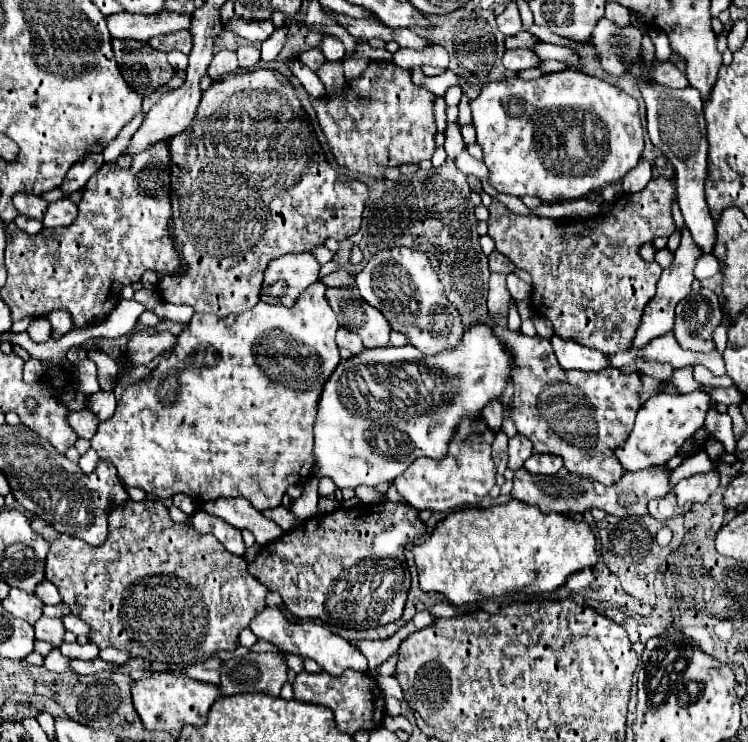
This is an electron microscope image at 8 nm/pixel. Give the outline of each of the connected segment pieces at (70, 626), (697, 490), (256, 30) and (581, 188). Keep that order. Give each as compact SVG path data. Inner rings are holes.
M72 613L62 615L60 619L62 619L62 623L64 623L64 627L66 627L68 631L72 631L72 633L76 633L76 635L88 635L88 625L82 623L78 617L74 617Z
M716 469L702 473L702 475L692 475L688 479L682 479L676 487L674 493L678 497L678 505L684 505L686 501L690 503L706 503L712 491L720 485L720 475Z
M234 17L230 21L224 21L224 29L236 33L238 37L250 39L254 43L262 43L274 33L272 21L268 19L266 21L246 21L244 17Z
M580 71L550 73L538 81L510 77L488 83L470 103L476 137L484 149L484 163L490 171L490 185L506 195L532 195L544 203L582 199L594 189L618 183L642 157L644 133L638 101L612 83Z

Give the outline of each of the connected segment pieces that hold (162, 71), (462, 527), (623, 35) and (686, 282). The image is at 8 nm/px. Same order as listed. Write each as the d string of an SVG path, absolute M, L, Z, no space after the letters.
M112 39L112 47L124 81L140 95L154 93L174 75L174 69L170 69L166 61L166 53L158 53L148 43Z
M510 499L504 505L494 505L486 509L474 507L450 513L444 521L436 525L436 529L424 543L412 547L412 555L418 567L420 589L428 593L442 593L454 605L476 603L486 597L520 591L534 581L542 581L542 591L550 593L564 585L568 575L578 573L586 567L594 567L598 561L596 539L586 521L574 521L558 513L544 515L538 507L526 505L518 499Z
M602 17L598 21L590 43L596 57L600 59L602 71L610 77L624 75L640 59L640 41L642 31L636 27L620 29L614 21Z
M682 225L682 243L674 255L674 261L668 269L662 271L662 277L658 281L658 291L656 295L652 297L650 305L646 305L644 309L644 315L642 315L642 323L636 331L636 337L632 341L632 349L642 349L644 345L648 345L652 339L672 331L672 325L674 325L674 307L680 299L688 297L690 291L692 291L692 281L694 281L694 263L696 259L702 255L700 247L694 243L694 239L690 237L690 231L686 229L686 225Z

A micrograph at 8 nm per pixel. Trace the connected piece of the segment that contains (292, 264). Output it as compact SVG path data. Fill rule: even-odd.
M310 253L284 255L266 267L264 283L260 289L260 301L270 305L290 307L298 295L318 281L320 263Z

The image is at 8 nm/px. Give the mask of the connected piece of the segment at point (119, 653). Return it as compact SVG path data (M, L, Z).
M114 648L100 650L99 657L104 661L115 662L117 664L123 664L131 658L127 651Z

